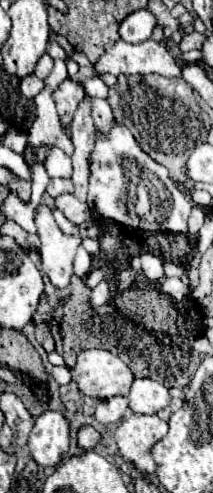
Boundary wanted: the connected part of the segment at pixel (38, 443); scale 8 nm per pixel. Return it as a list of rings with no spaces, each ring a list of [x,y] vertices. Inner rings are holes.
[[[48,410],[36,418],[34,428],[28,436],[28,448],[38,466],[58,466],[68,456],[68,444],[68,420],[60,412]]]

